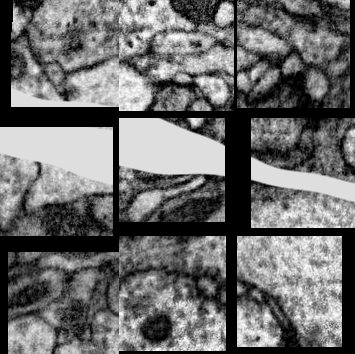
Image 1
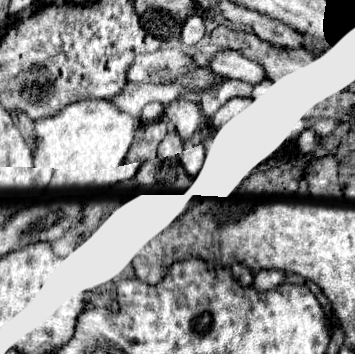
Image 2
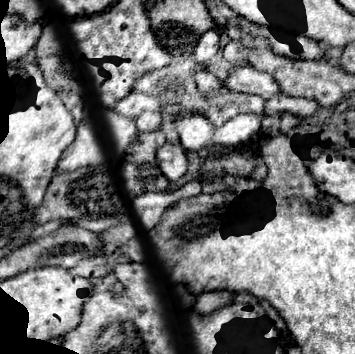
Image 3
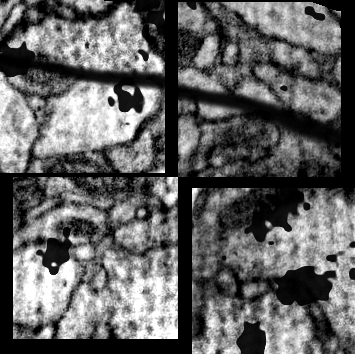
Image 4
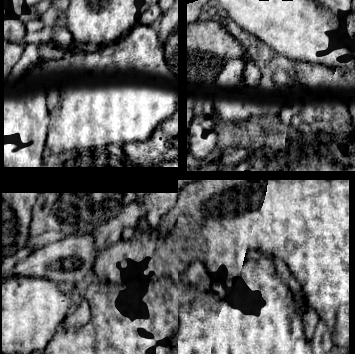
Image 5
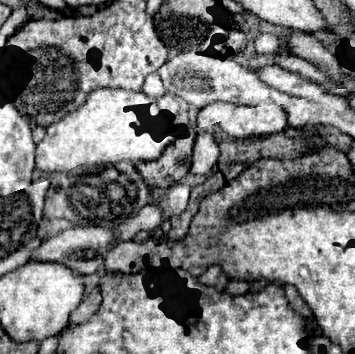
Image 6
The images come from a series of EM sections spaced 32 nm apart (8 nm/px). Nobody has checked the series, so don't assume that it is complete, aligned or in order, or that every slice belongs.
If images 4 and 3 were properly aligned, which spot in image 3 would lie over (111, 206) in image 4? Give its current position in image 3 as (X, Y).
(110, 226)

